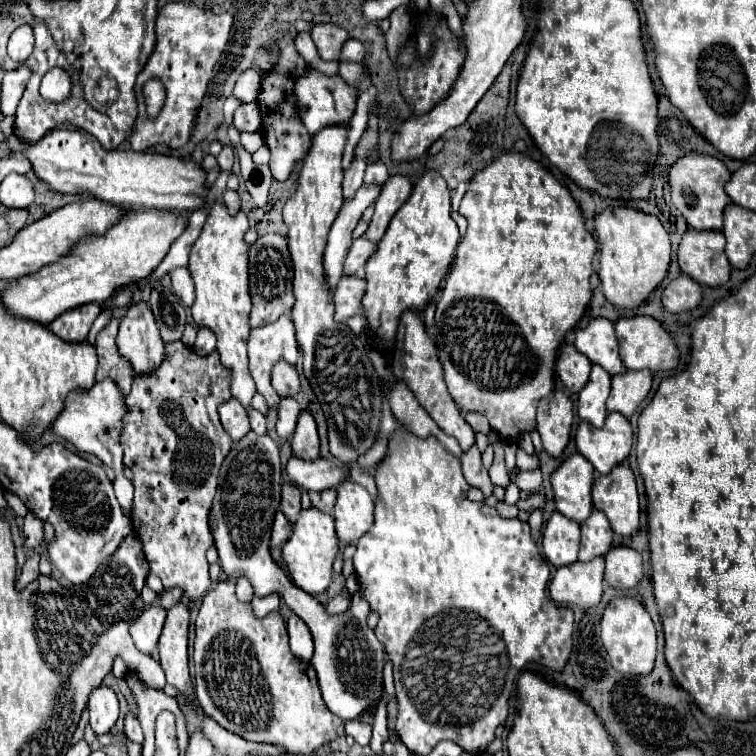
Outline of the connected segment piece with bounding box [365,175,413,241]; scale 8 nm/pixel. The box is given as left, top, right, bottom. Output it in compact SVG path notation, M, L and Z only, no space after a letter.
M395 175L389 179L389 183L385 183L379 199L375 201L375 213L365 233L365 239L379 241L385 235L391 217L409 199L411 189L413 189L413 181L411 177L405 177L405 175Z

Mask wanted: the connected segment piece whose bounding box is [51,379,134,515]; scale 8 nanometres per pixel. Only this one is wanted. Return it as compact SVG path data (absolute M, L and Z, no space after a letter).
M103 379L95 383L89 391L75 393L69 397L65 409L57 417L57 423L51 425L51 431L59 437L73 443L81 453L89 453L99 457L107 467L115 469L116 477L112 482L117 501L121 503L121 509L125 515L131 515L131 501L133 501L134 487L131 481L123 474L123 451L121 451L121 427L123 417L127 415L125 397L121 395L117 383L113 379Z

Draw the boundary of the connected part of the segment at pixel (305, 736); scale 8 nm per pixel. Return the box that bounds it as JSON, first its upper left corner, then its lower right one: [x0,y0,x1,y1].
[195,579,343,755]

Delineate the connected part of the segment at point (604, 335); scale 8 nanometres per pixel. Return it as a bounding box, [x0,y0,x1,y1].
[575,319,627,375]

